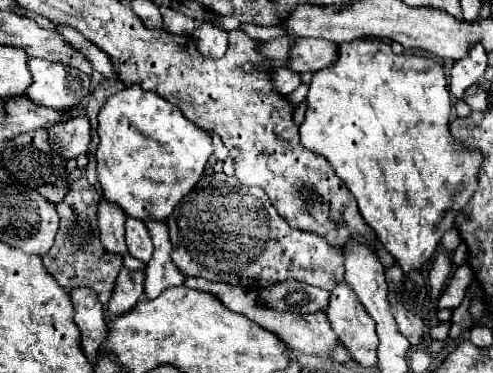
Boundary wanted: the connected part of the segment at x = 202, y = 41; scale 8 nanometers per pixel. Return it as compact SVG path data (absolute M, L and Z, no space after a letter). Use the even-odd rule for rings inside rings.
M200 23L194 29L192 37L198 39L196 47L204 57L220 59L220 57L224 57L226 49L228 49L228 33L214 23Z

